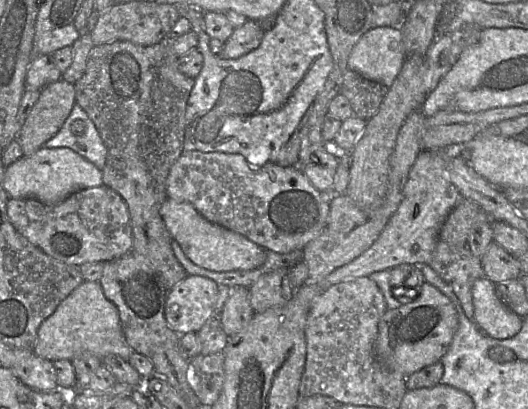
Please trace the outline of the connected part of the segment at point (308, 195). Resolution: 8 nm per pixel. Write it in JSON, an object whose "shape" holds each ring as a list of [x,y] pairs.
{"shape":[[[202,151],[183,152],[172,165],[167,178],[167,195],[176,201],[191,203],[208,221],[239,233],[266,250],[282,254],[297,249],[303,249],[310,241],[317,238],[323,232],[328,222],[330,212],[329,201],[332,196],[330,193],[321,193],[317,188],[315,188],[302,170],[297,166],[283,167],[278,165],[276,162],[269,161],[260,167],[253,167],[249,164],[247,159],[240,154]]]}

